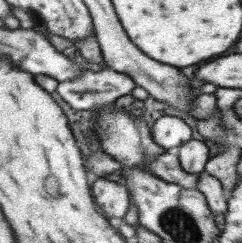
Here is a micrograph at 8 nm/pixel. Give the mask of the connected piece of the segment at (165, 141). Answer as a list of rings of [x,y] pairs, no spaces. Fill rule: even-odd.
[[[161,115],[153,122],[151,138],[155,144],[169,151],[178,149],[181,143],[191,139],[191,128],[182,119],[171,115]]]

